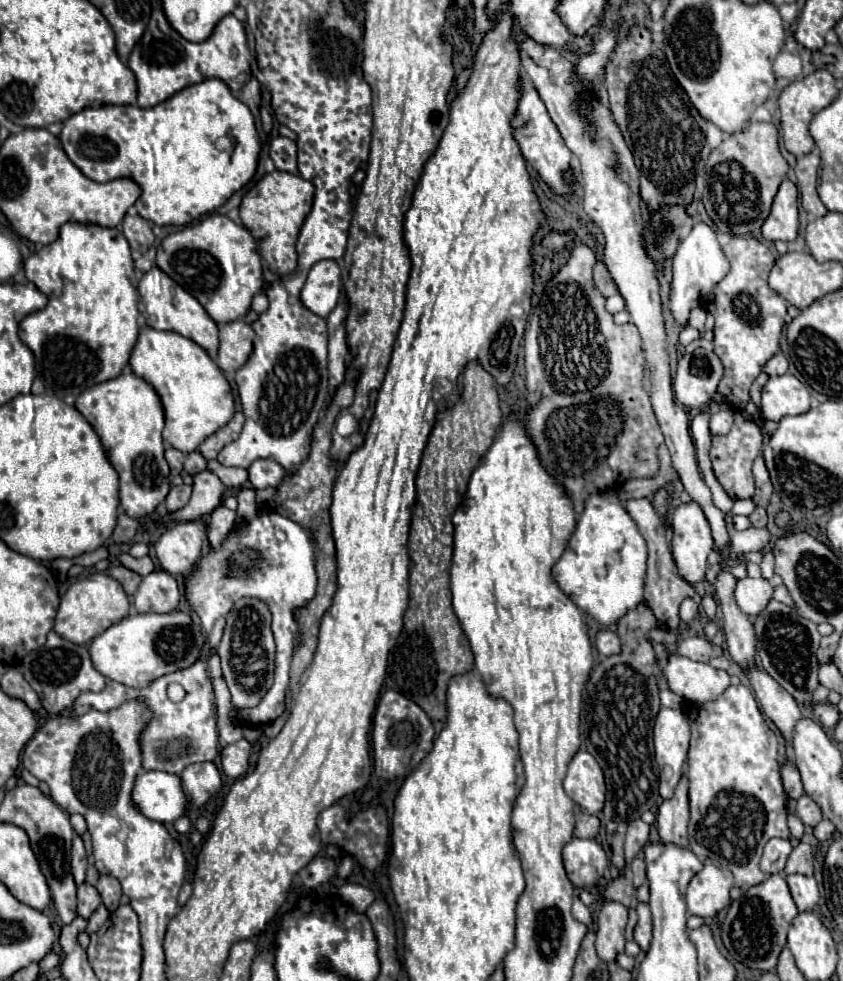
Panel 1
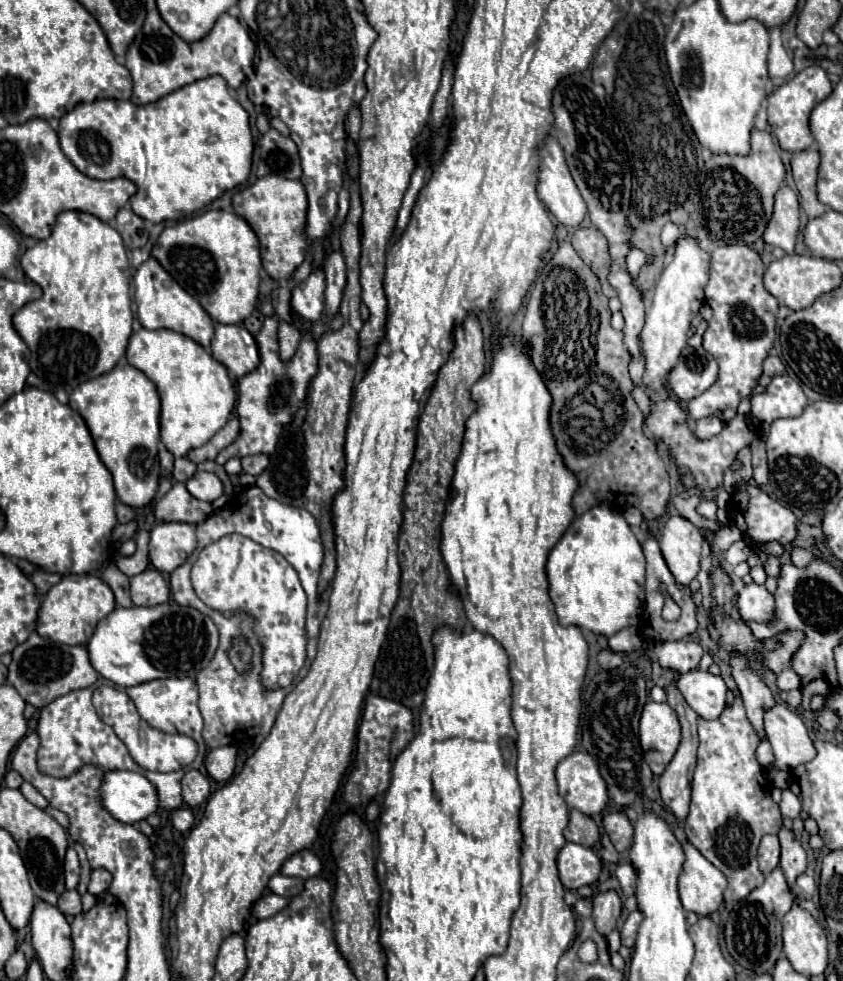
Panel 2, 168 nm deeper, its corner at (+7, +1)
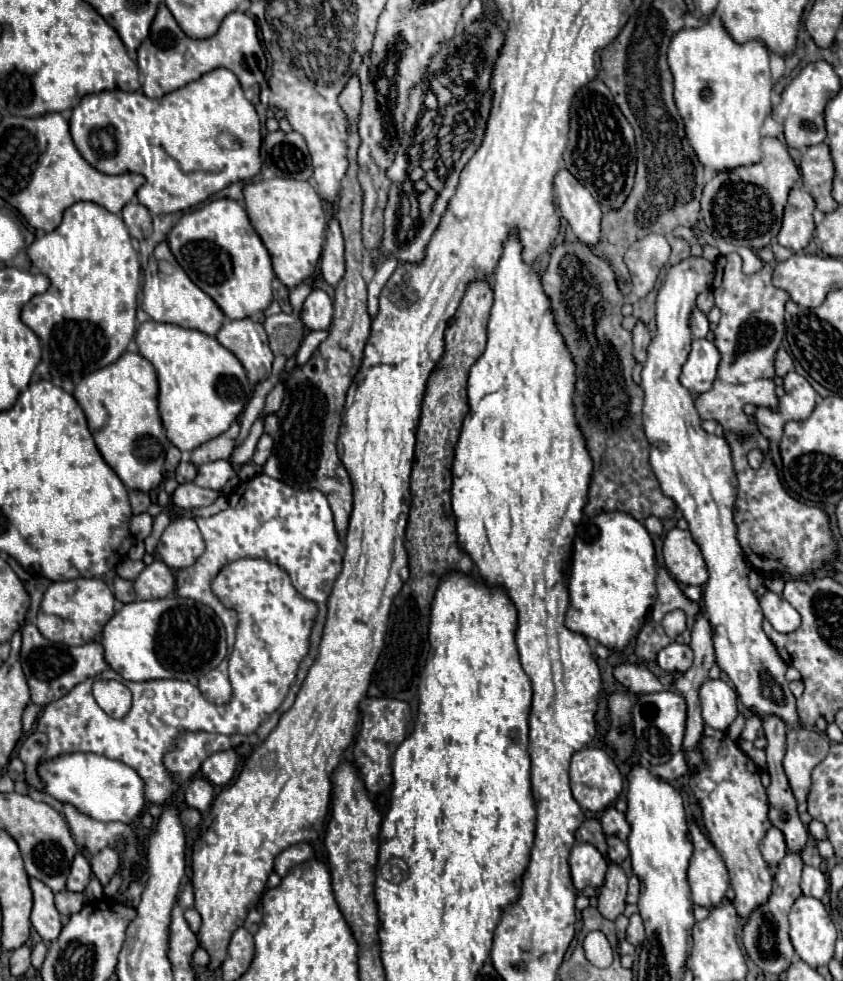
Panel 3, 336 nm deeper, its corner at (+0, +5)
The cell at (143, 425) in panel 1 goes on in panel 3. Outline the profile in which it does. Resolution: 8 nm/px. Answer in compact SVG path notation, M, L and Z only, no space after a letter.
M124 352L114 364L100 368L92 374L88 374L74 390L74 398L82 406L88 426L92 430L92 436L96 440L96 446L106 460L106 464L120 476L126 488L140 490L140 492L150 492L158 488L162 482L162 466L164 466L164 444L166 440L166 430L162 426L160 414L158 414L158 378L154 366L140 354L134 352Z

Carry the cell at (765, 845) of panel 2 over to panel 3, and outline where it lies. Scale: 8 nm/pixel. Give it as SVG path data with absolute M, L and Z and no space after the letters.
M770 828L768 834L764 836L762 844L760 844L760 850L762 850L762 856L766 860L766 864L776 870L778 862L786 856L788 848L786 848L786 840L784 840L784 834L778 830L778 828Z

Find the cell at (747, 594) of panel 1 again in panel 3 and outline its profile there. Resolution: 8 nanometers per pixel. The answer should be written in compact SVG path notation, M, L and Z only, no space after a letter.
M766 590L760 598L760 606L764 612L764 618L774 626L778 632L794 632L800 626L800 614L786 602L786 598Z

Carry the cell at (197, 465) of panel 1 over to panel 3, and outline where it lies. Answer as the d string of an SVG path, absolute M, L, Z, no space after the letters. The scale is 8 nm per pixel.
M180 462L178 468L176 468L176 480L182 484L182 482L192 482L196 478L196 466L192 462Z

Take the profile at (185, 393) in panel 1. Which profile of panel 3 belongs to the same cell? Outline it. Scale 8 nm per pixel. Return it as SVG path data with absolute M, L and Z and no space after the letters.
M148 320L138 326L136 344L158 374L158 408L168 440L178 450L194 450L226 432L252 396L250 382L238 358L216 338L198 330Z

